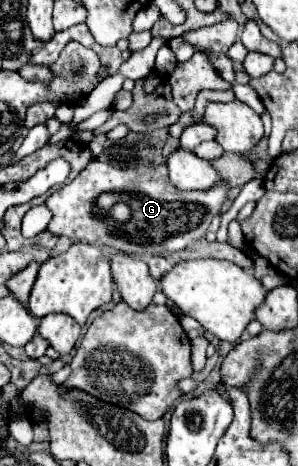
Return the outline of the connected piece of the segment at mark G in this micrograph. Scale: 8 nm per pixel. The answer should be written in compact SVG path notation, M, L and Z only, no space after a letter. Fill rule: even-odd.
M90 161L76 179L62 185L46 199L46 207L52 211L52 221L46 231L142 257L180 251L190 241L204 237L212 217L220 213L228 191L230 185L226 181L218 181L204 193L180 191L170 183L164 165L120 169L110 163ZM102 193L118 193L120 201L98 221L94 205L96 197Z

